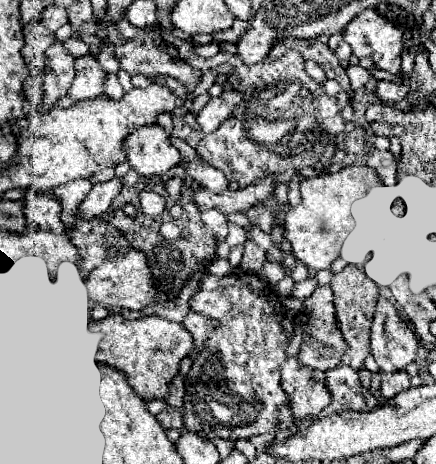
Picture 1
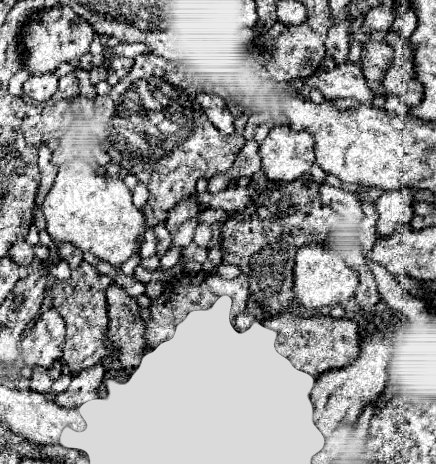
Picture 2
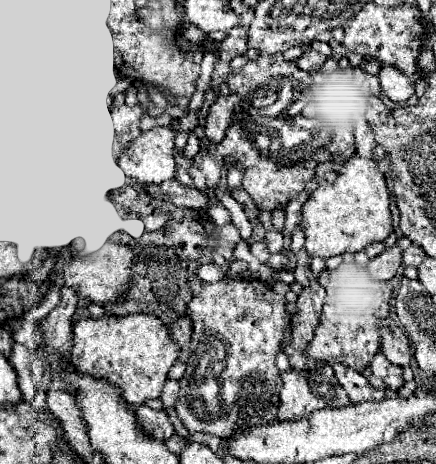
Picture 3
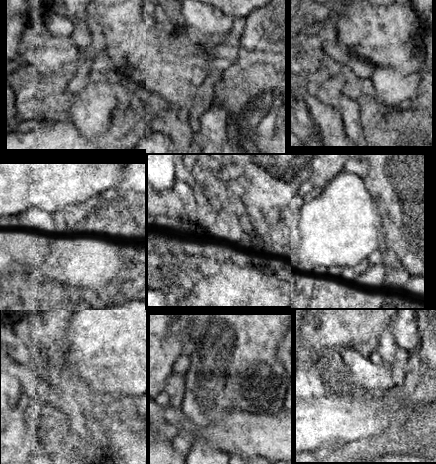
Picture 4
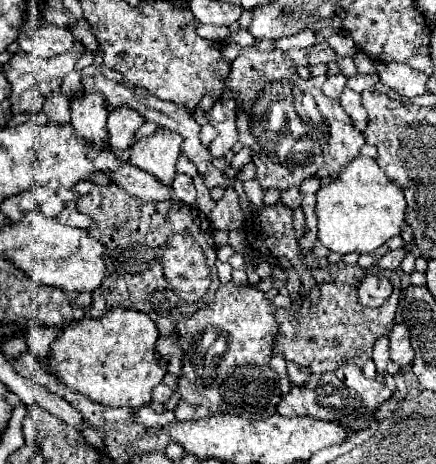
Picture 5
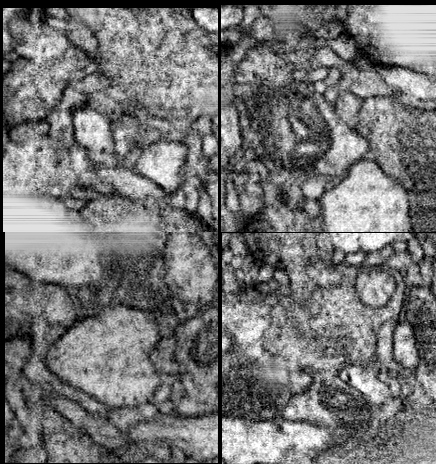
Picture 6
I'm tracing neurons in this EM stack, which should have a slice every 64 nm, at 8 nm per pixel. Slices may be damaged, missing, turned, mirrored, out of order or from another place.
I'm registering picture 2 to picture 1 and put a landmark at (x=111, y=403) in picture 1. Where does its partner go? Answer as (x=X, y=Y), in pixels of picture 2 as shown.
(x=324, y=403)

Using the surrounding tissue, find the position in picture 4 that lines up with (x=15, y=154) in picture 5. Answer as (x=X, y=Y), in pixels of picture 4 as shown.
(x=12, y=175)

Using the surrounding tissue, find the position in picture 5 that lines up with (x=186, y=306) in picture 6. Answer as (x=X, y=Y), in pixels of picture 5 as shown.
(x=182, y=308)

